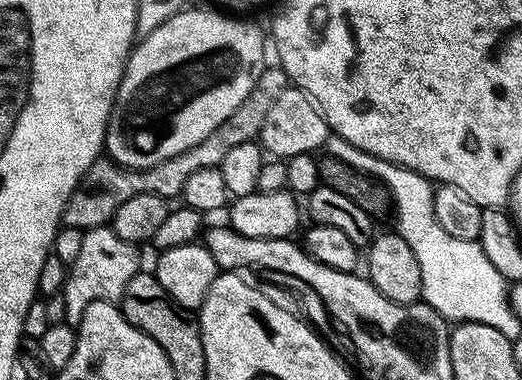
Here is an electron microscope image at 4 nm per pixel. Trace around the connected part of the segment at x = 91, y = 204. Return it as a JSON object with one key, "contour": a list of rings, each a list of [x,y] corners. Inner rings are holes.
{"contour":[[[280,64],[266,65],[255,80],[247,100],[243,100],[243,104],[239,104],[239,108],[235,108],[235,112],[231,112],[231,116],[227,116],[227,120],[223,120],[223,124],[219,124],[219,128],[215,128],[207,140],[195,144],[195,148],[187,148],[187,152],[179,152],[179,156],[171,156],[171,160],[163,160],[163,164],[155,164],[146,170],[128,170],[108,157],[96,159],[85,168],[75,192],[71,192],[61,217],[62,223],[84,232],[112,223],[119,204],[131,200],[131,196],[154,194],[166,200],[180,199],[183,184],[187,184],[194,172],[199,172],[199,168],[220,166],[223,156],[227,156],[231,148],[254,141],[260,135],[267,120],[267,112],[271,112],[275,100],[279,100],[279,96],[283,96],[283,92],[290,89],[290,86],[287,72]]]}

